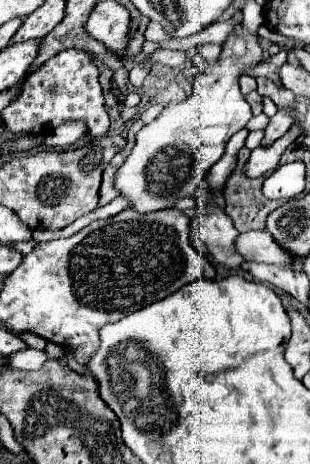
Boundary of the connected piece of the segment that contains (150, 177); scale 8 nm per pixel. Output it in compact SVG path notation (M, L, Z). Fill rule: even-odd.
M238 22L222 44L218 60L196 74L192 96L164 108L156 120L136 134L136 144L118 170L114 184L120 196L130 200L130 208L146 214L172 208L176 200L194 194L200 180L222 158L226 142L252 118L250 104L240 94L238 78L262 62L256 34Z

